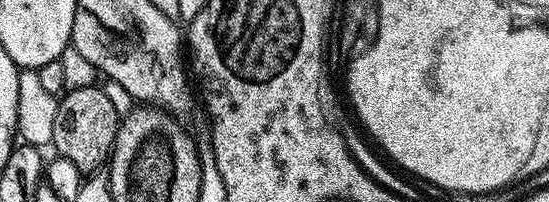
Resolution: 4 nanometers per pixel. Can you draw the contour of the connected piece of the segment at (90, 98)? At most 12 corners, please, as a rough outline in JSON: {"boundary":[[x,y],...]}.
{"boundary":[[95,85],[59,97],[51,145],[82,175],[108,164],[121,112]]}

